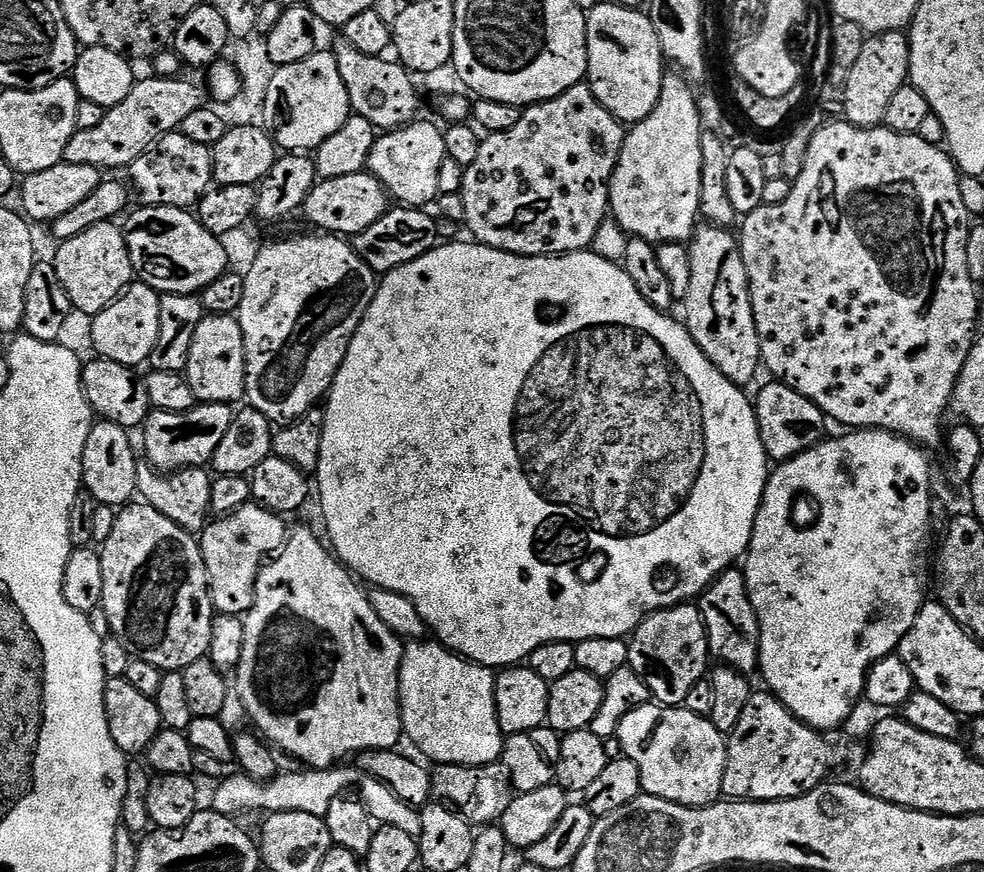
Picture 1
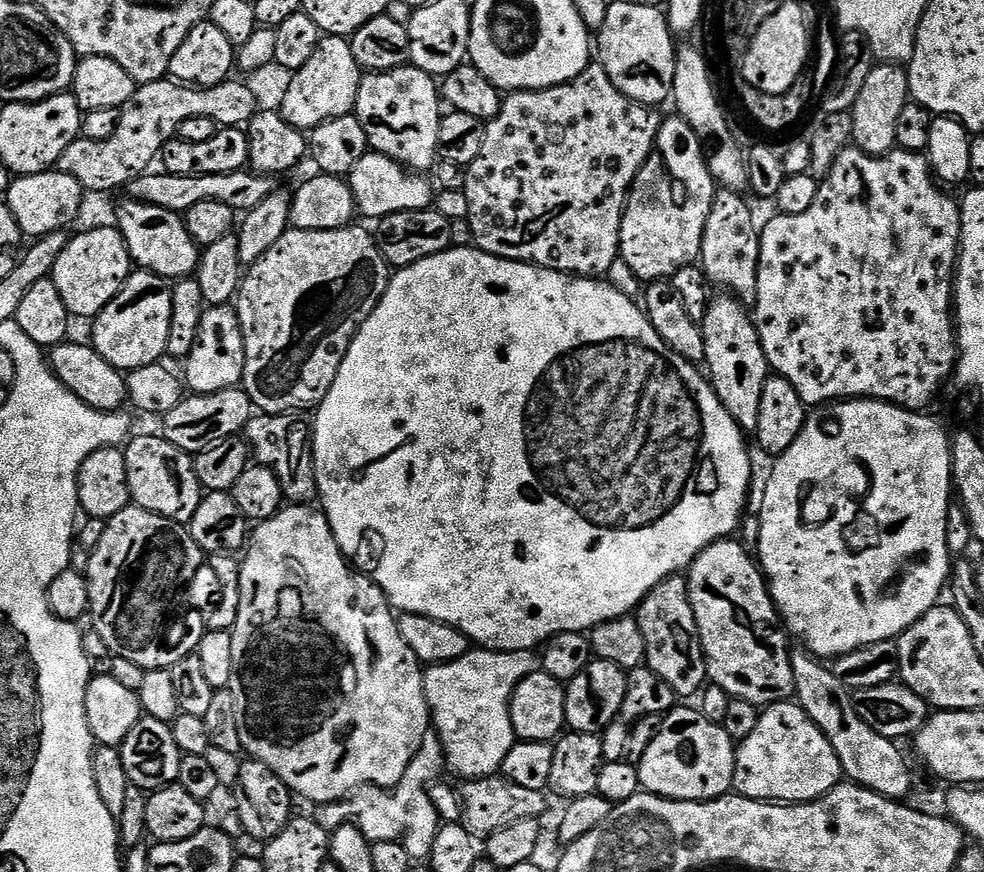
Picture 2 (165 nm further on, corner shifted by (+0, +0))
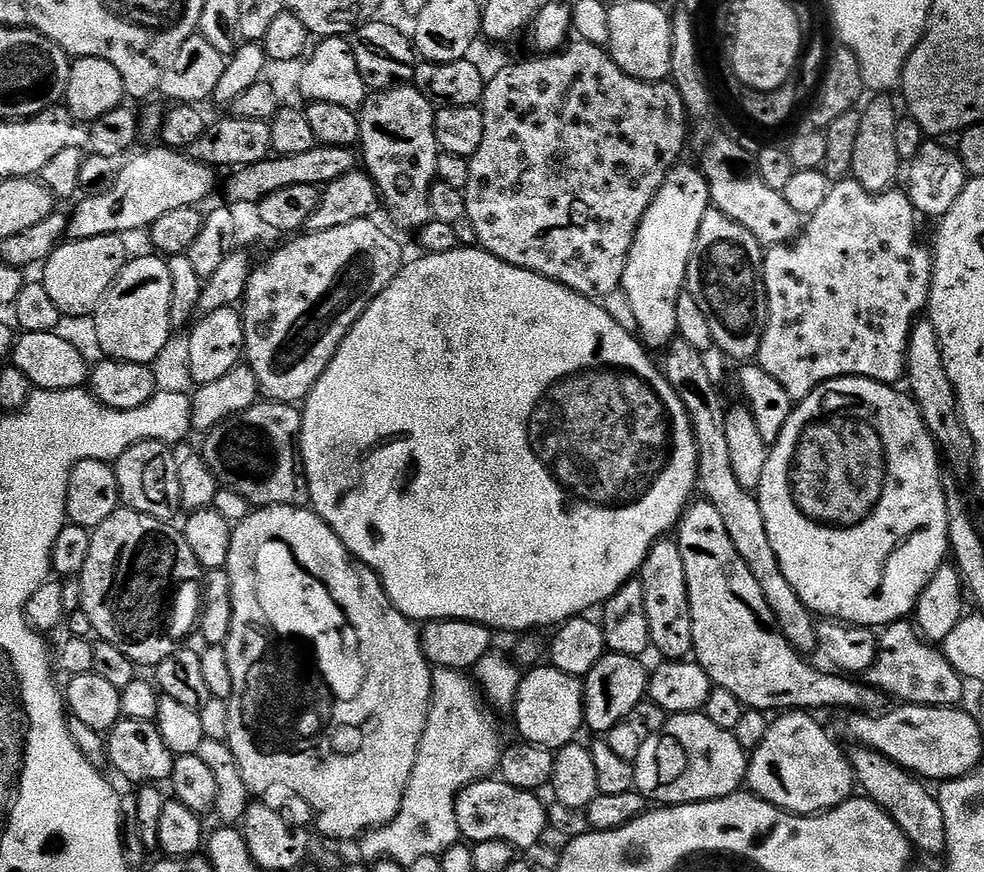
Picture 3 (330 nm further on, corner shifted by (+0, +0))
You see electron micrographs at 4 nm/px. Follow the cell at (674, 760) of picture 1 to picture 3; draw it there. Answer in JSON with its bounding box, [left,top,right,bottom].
[634,712,750,806]

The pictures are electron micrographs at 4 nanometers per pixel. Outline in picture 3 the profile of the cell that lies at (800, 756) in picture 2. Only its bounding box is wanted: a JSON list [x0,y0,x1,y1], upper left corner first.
[747,710,857,816]

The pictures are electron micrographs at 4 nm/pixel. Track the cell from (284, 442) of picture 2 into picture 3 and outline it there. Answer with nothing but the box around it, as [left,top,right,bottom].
[202,402,309,509]

